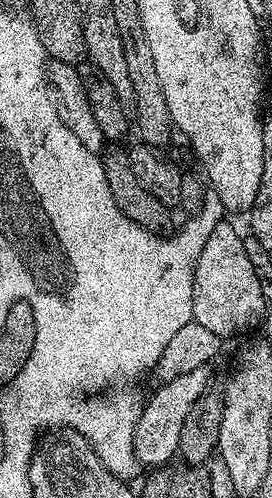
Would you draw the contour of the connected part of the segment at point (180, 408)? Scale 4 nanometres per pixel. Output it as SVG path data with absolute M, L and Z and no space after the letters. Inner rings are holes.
M210 366L192 368L192 372L184 372L184 376L176 376L171 382L161 383L151 398L145 399L142 415L136 424L134 437L134 456L139 463L142 462L149 468L165 466L178 454L180 432L183 430L184 420L193 405L208 394L210 386ZM172 457L173 458L170 458Z

